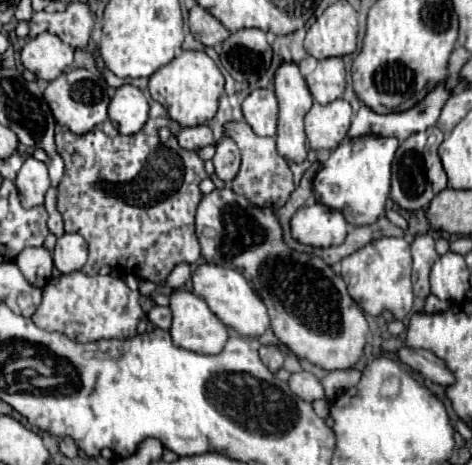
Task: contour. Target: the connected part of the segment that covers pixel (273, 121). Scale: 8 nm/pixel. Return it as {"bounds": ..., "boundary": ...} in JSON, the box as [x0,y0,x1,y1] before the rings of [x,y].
{"bounds":[241,88,277,136],"boundary":[[[271,88],[253,90],[241,104],[247,124],[259,136],[275,136],[277,130],[277,98]]]}

